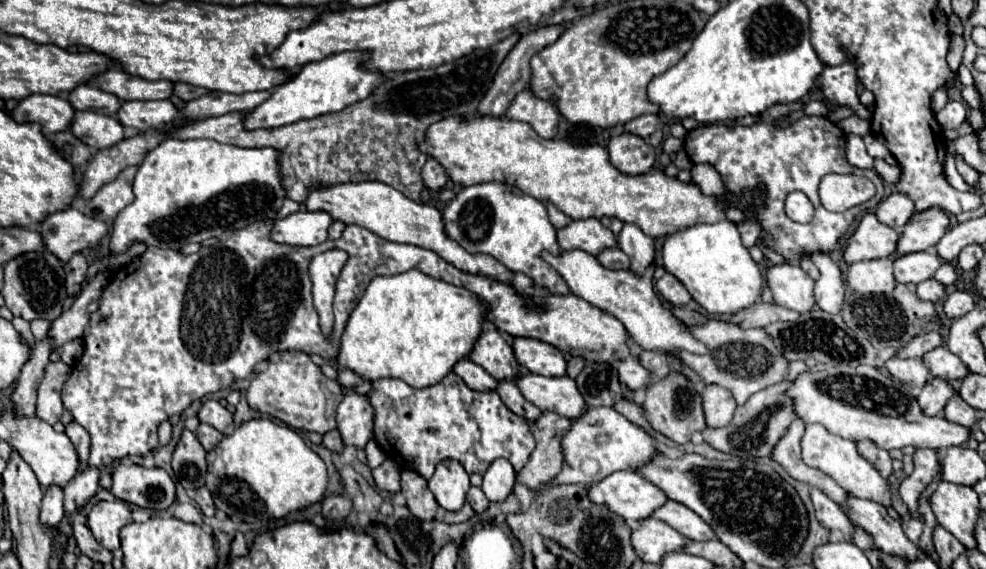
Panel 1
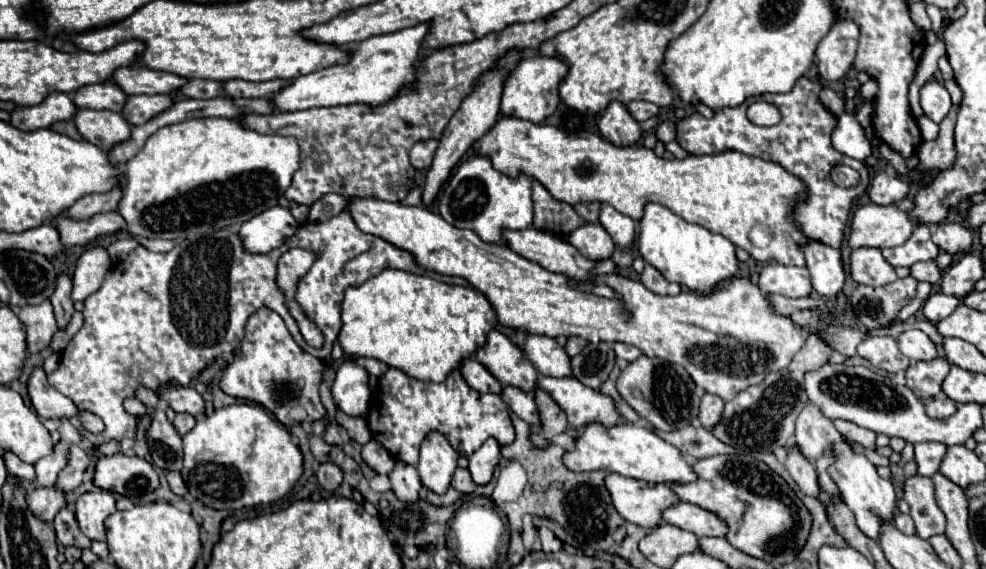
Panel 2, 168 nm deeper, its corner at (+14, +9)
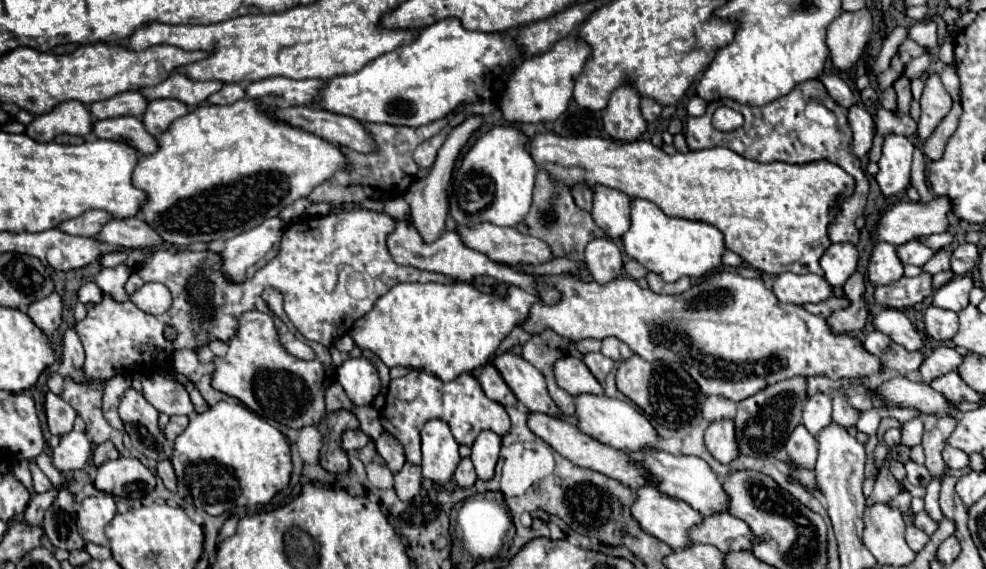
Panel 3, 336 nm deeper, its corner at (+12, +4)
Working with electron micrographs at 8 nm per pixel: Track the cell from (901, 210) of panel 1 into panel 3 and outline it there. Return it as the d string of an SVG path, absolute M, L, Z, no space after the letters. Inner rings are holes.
M899 134L883 136L883 154L875 176L883 196L895 196L909 186L913 142Z

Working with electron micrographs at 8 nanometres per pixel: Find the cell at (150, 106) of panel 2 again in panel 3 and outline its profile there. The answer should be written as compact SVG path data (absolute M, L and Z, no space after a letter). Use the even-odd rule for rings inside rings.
M151 100L143 116L143 124L149 130L149 134L159 138L163 132L167 132L173 120L185 114L187 114L187 106L179 100Z

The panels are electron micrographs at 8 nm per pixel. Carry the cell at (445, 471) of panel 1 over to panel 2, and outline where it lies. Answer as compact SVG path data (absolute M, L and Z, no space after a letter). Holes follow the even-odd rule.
M441 433L427 435L421 445L421 459L417 465L421 483L429 491L443 495L449 489L455 469L457 469L457 453L447 443L447 439Z

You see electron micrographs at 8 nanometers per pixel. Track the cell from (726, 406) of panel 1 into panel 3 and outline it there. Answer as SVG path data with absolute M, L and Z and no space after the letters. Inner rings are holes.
M731 420L711 422L705 432L707 450L721 464L729 464L739 456L739 444L735 440L735 424Z

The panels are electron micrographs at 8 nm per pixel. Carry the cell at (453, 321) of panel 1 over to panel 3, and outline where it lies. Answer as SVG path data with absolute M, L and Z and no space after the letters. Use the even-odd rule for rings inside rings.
M487 276L475 278L473 282L453 282L453 284L407 282L407 284L393 286L385 296L381 296L373 306L373 310L355 322L349 334L359 348L371 350L389 368L409 366L409 368L433 374L443 382L449 382L463 372L471 372L487 364L487 360L499 348L503 338L509 336L517 324L527 320L529 310L535 302L539 302L537 294L531 294L517 286L509 286L505 298L501 298L497 294L497 280L491 280ZM479 286L489 286L491 292L481 292Z

